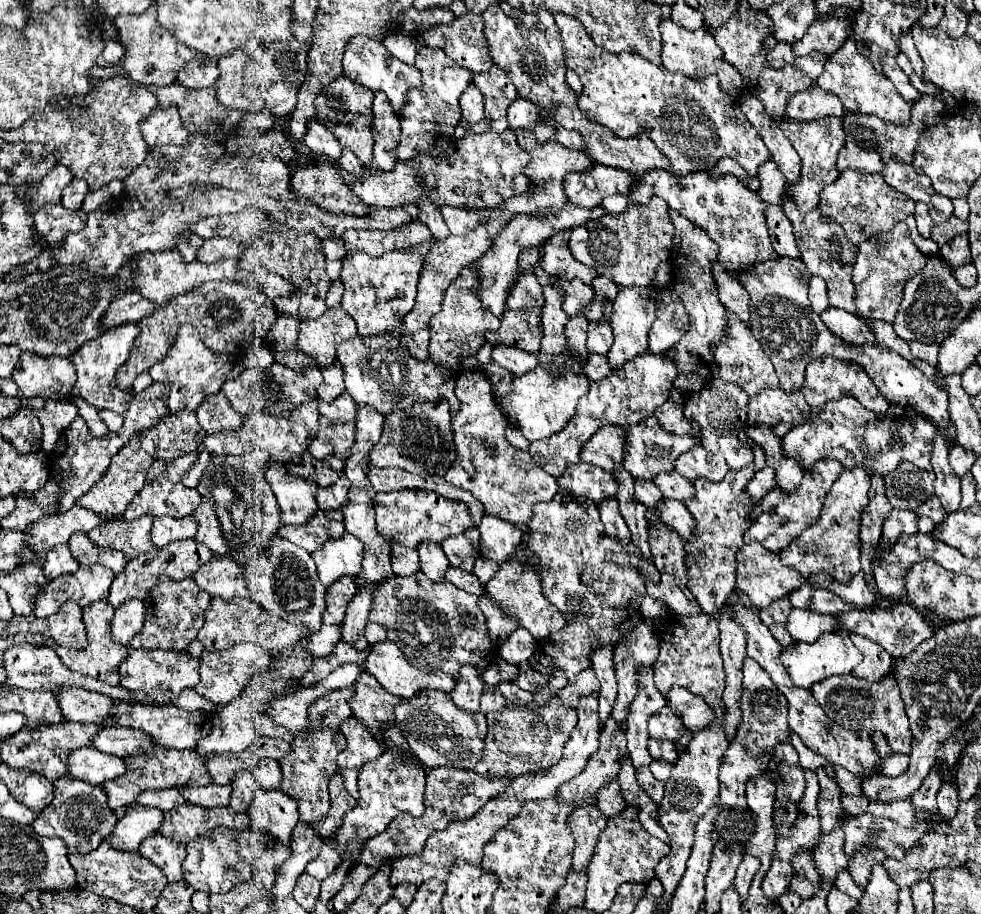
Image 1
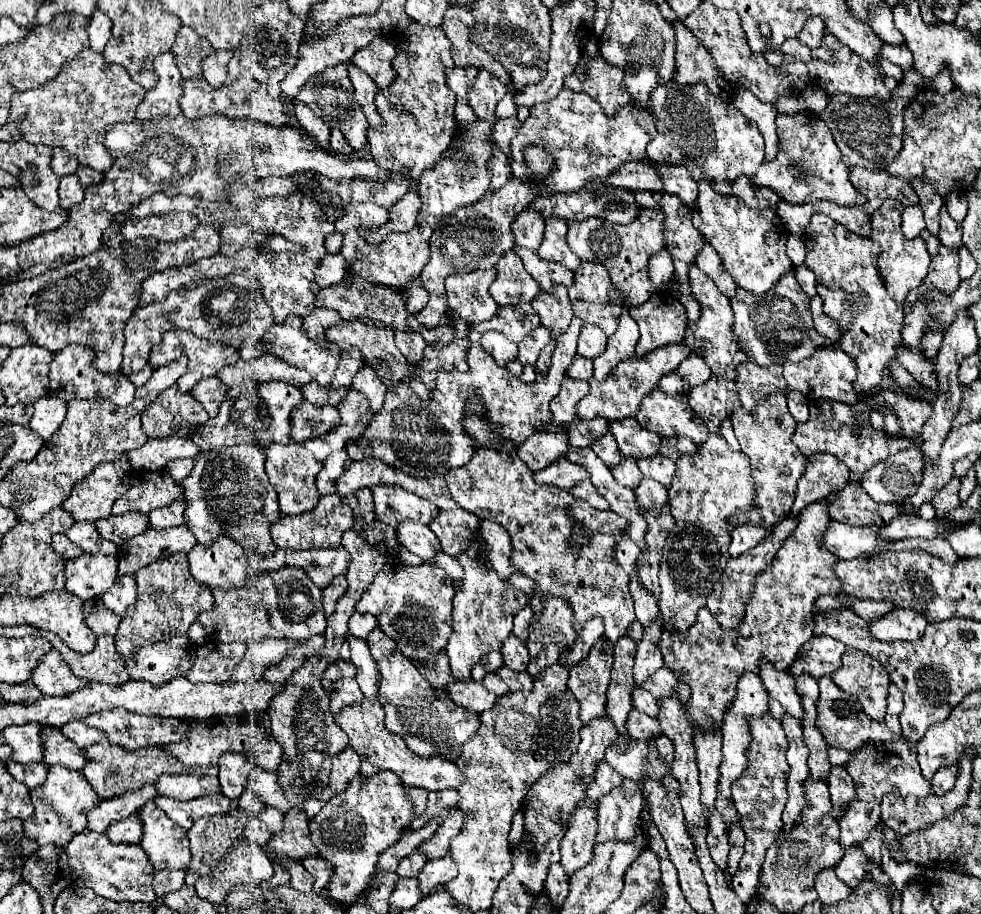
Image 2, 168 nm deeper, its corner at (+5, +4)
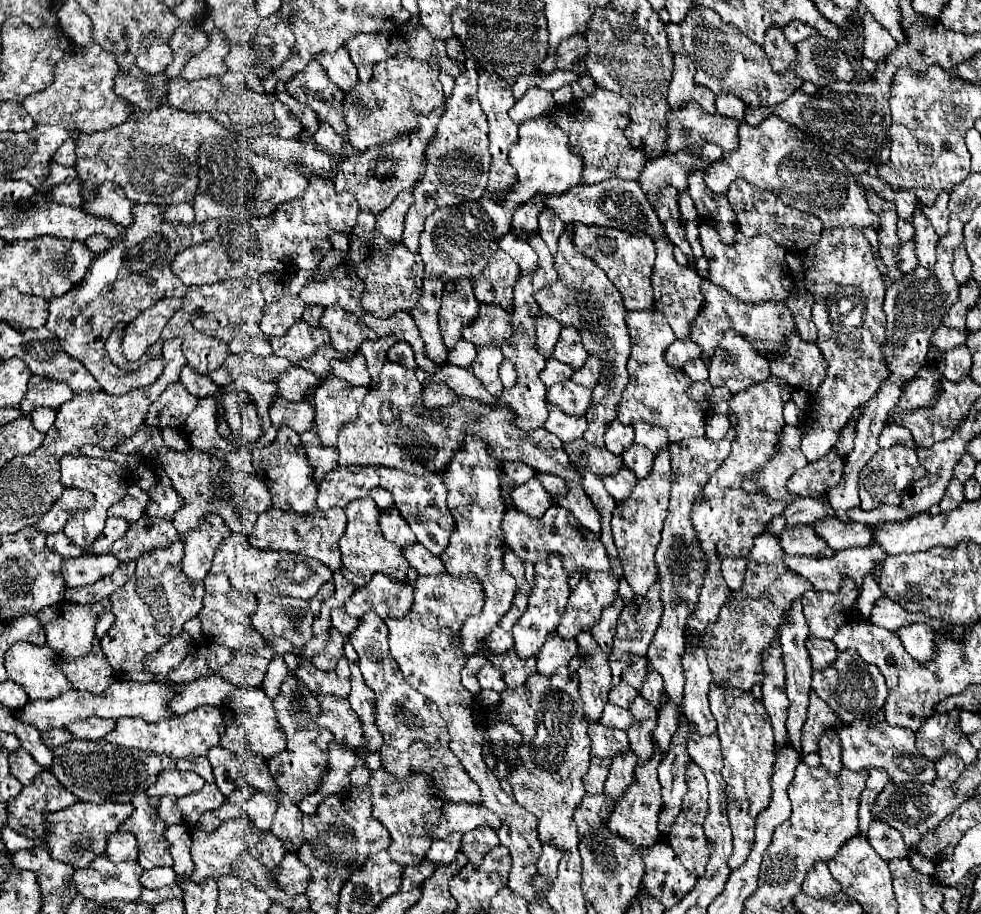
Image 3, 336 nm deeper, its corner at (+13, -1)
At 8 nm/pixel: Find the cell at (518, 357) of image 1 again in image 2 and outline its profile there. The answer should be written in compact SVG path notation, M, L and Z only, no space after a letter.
M487 331L481 339L481 345L489 351L489 355L501 367L505 367L507 363L517 359L517 345L513 341L509 341L505 335L497 333L497 331Z

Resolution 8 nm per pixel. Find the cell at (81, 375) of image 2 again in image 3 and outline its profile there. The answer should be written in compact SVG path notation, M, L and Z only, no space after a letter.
M31 376L27 398L25 402L21 402L19 408L27 414L37 410L39 406L57 410L63 402L71 400L71 396L73 396L73 390L65 382L57 382L47 376Z

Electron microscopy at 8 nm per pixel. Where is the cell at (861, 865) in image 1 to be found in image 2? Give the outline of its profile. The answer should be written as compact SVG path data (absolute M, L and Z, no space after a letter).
M897 737L893 743L863 743L853 751L853 757L847 761L847 771L855 781L855 801L853 809L841 817L841 847L859 847L867 837L869 831L877 825L881 819L881 797L885 793L899 793L899 795L917 795L917 797L927 797L933 793L933 785L929 781L923 781L919 761L917 761L917 751L909 747L905 737Z

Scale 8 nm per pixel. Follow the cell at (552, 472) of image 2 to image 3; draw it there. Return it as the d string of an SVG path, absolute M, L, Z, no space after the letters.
M533 476L529 482L513 488L513 506L517 510L537 518L551 506L551 494L541 486L539 478Z

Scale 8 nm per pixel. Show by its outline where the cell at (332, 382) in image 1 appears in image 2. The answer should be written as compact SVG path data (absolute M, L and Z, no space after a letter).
M345 349L341 353L341 361L335 373L335 379L331 381L331 389L339 389L339 387L351 387L351 381L355 377L355 373L363 367L361 361L361 351L359 349Z

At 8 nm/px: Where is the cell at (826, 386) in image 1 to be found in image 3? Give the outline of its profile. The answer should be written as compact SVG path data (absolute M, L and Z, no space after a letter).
M793 334L793 338L787 338L787 348L783 352L783 358L769 356L771 374L783 378L791 388L815 396L827 376L827 362L821 350Z

